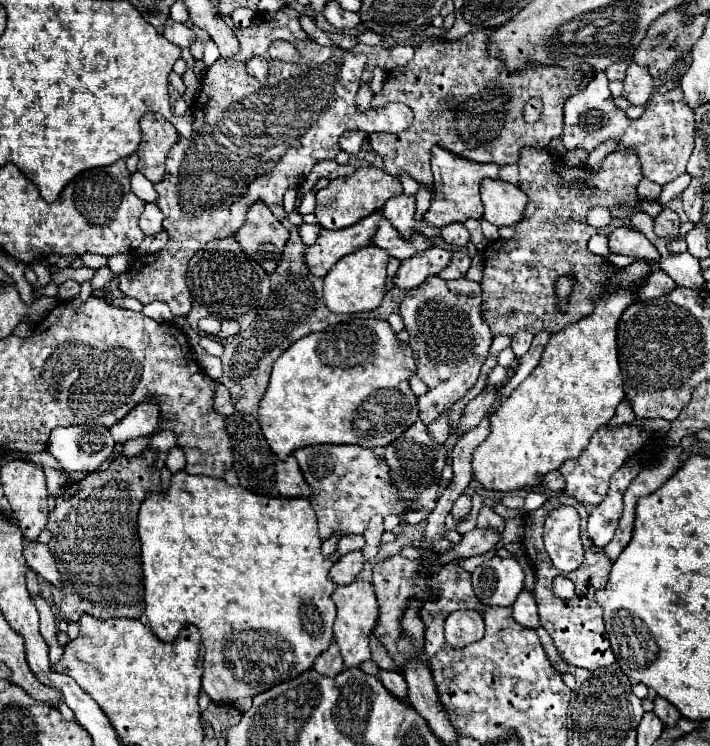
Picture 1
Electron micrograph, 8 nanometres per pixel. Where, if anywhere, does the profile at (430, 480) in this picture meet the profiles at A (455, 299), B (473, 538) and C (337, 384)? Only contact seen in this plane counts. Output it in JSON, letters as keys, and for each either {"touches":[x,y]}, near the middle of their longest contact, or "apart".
{"A":{"touches":[423,422]},"B":"apart","C":{"touches":[402,433]}}

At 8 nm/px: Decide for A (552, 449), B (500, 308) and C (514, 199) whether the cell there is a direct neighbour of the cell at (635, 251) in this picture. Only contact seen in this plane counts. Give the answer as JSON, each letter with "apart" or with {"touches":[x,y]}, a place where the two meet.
{"A":{"touches":[647,259]},"B":{"touches":[618,225]},"C":"apart"}

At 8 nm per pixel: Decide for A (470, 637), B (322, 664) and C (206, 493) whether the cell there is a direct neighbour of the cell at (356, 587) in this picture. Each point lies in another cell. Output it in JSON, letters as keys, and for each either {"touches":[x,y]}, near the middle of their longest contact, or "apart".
{"A":"apart","B":{"touches":[340,652]},"C":{"touches":[335,611]}}

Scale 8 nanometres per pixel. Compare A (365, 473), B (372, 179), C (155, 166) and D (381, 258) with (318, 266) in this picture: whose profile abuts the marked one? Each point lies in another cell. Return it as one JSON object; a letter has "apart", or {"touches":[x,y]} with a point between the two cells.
{"A":"apart","B":{"touches":[351,224]},"C":"apart","D":{"touches":[347,254]}}

